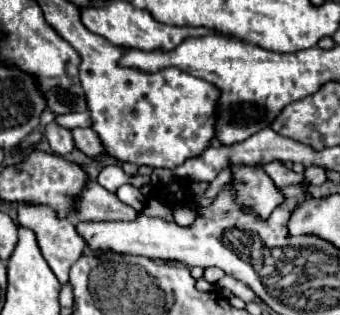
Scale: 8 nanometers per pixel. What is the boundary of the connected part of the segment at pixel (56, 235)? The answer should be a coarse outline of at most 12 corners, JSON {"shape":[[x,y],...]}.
{"shape":[[19,206],[19,224],[61,284],[85,250],[67,218],[47,206]]}

